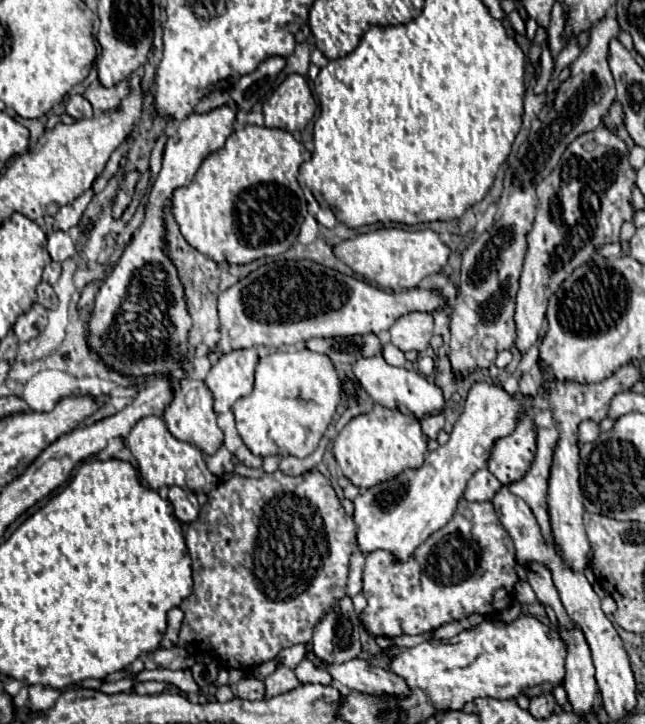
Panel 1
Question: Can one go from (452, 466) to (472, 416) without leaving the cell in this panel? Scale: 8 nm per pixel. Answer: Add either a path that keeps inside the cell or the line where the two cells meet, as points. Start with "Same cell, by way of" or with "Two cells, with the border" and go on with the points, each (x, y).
Same cell, by way of (462, 465)

